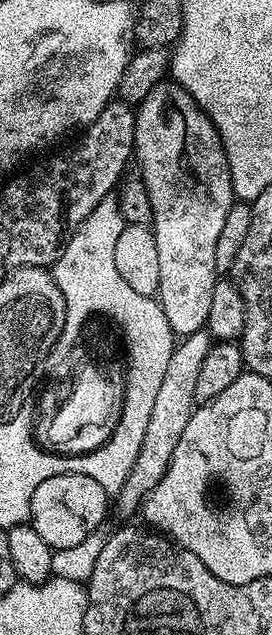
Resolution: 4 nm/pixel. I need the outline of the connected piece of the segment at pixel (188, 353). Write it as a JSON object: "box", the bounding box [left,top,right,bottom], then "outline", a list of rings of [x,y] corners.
{"box":[117,328,213,513],"outline":[[[206,328],[198,329],[182,338],[176,344],[173,355],[169,355],[169,363],[165,367],[165,375],[159,388],[157,399],[150,414],[149,424],[146,426],[145,439],[141,442],[141,451],[137,451],[137,461],[133,463],[133,469],[129,471],[129,477],[125,479],[125,485],[121,487],[117,504],[123,513],[131,513],[140,508],[143,498],[153,486],[159,482],[161,475],[169,467],[173,457],[173,450],[177,442],[185,432],[192,413],[197,408],[195,391],[197,389],[197,374],[205,355],[209,355],[213,344],[213,338]]]}

